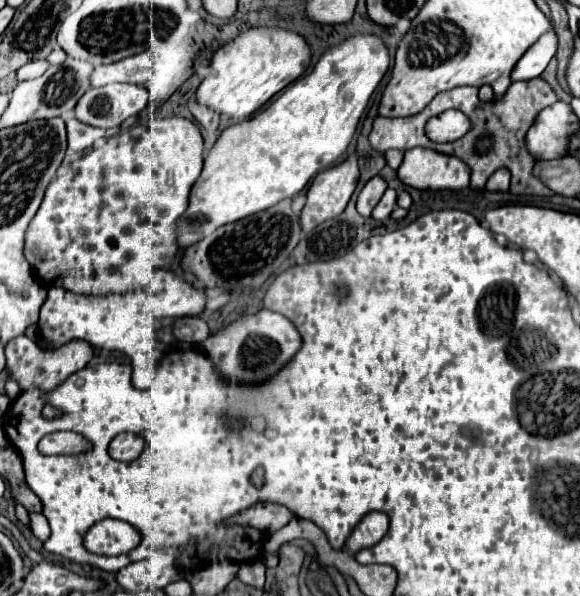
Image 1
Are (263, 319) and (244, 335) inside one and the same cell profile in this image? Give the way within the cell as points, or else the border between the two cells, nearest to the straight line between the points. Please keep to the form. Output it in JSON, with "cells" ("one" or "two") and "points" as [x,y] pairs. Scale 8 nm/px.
{"cells":"one","points":[[255,330],[243,331]]}

